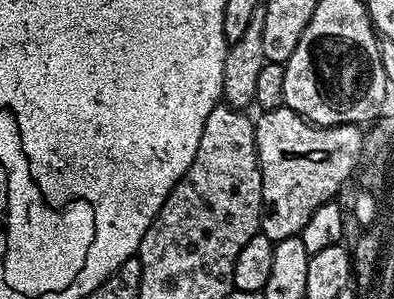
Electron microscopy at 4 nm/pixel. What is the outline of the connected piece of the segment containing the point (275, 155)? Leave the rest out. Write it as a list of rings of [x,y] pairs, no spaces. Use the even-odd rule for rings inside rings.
[[[285,106],[263,112],[259,117],[261,119],[255,120],[256,152],[260,158],[262,193],[265,201],[260,212],[260,231],[267,239],[275,241],[299,235],[306,221],[310,221],[310,213],[314,213],[314,209],[337,198],[336,194],[351,177],[356,162],[360,163],[365,154],[365,132],[355,123],[343,123],[337,127],[318,127]]]

